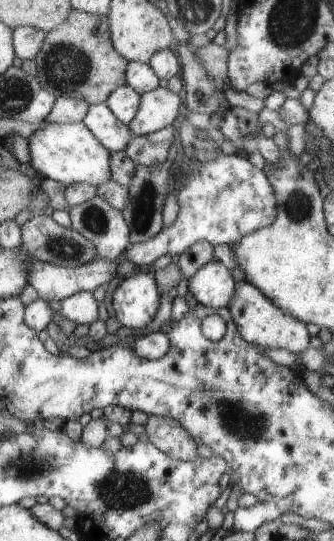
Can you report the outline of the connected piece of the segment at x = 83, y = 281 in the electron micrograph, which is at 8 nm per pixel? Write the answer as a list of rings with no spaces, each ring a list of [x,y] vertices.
[[[99,255],[97,258],[93,258],[89,264],[83,264],[79,268],[65,268],[62,266],[53,266],[40,260],[33,260],[29,258],[27,260],[27,282],[37,290],[40,299],[49,300],[65,300],[77,292],[89,291],[93,292],[97,290],[99,286],[107,284],[107,282],[113,278],[113,275],[117,273],[117,266],[119,266],[118,260],[103,260]]]

